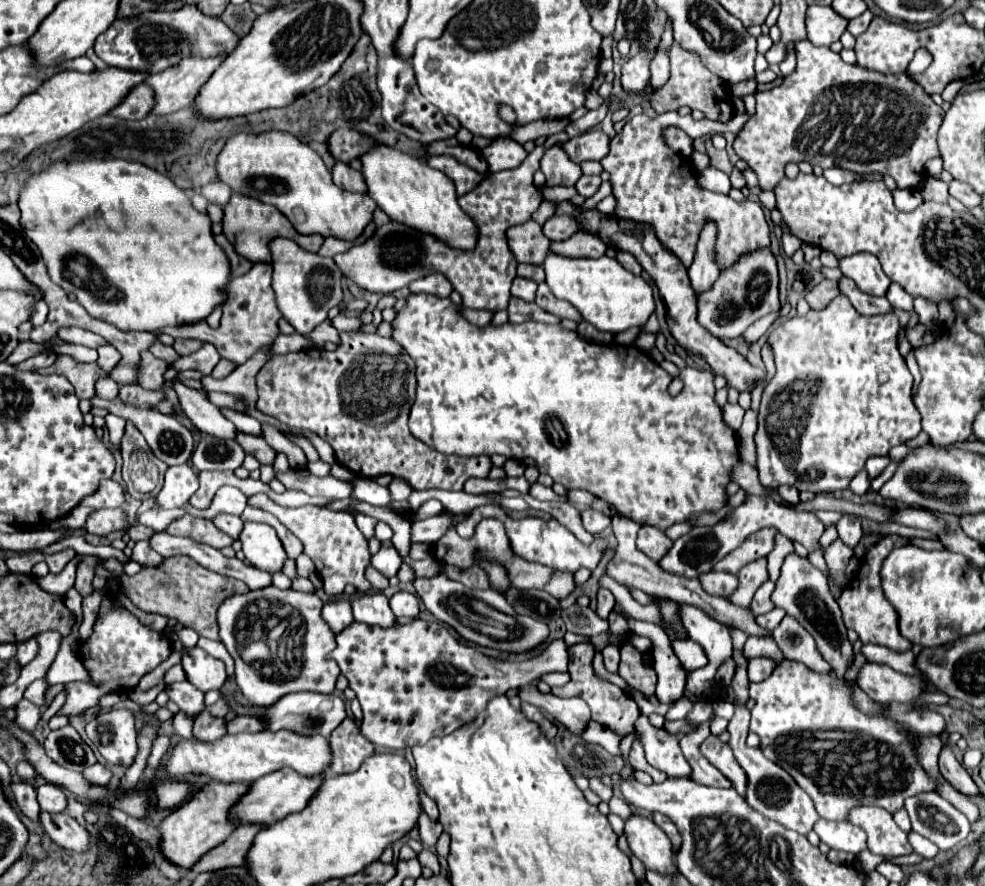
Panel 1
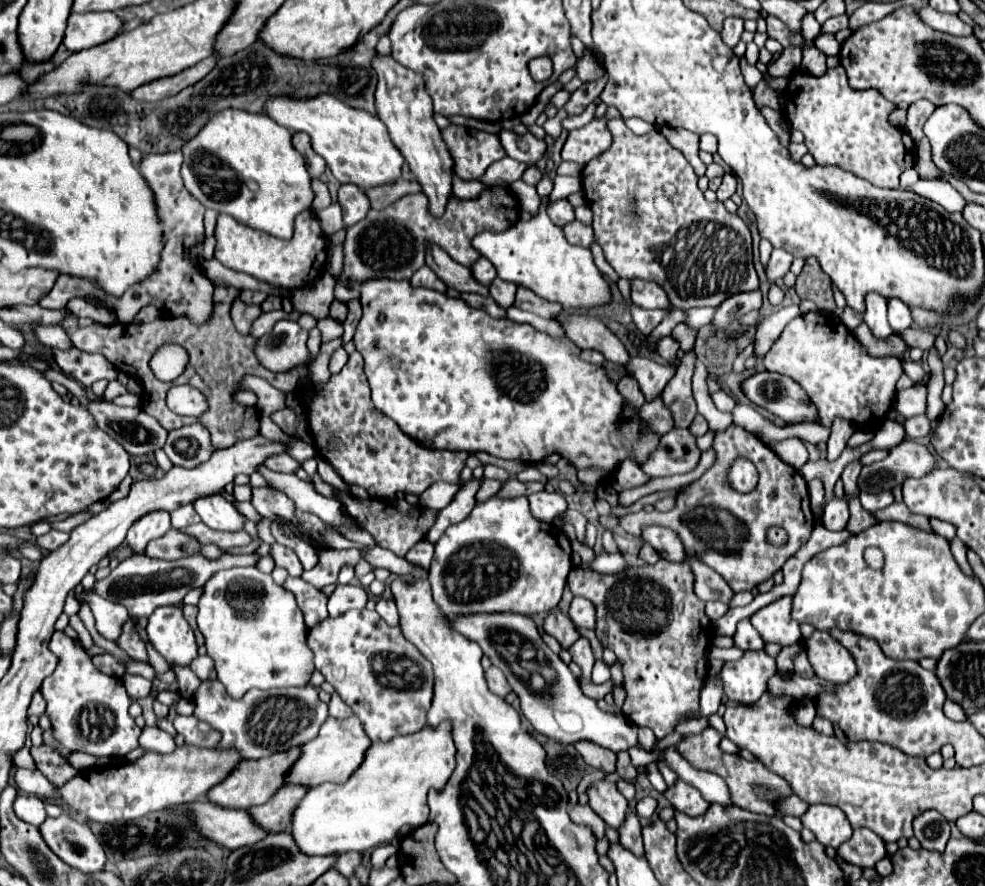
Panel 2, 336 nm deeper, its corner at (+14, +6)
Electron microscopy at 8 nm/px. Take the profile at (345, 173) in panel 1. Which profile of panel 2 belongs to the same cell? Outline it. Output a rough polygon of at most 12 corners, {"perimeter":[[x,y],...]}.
{"perimeter":[[340,186],[346,226],[364,220],[370,200],[358,186]]}

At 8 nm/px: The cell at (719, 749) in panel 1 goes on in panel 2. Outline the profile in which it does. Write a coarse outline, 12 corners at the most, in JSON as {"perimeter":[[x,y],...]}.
{"perimeter":[[686,562],[572,568],[658,740],[698,710],[712,622]]}

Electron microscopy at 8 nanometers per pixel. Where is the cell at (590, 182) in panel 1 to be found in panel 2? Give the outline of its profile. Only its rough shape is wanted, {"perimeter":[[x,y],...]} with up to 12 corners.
{"perimeter":[[564,198],[548,208],[556,226],[574,220],[574,208]]}

